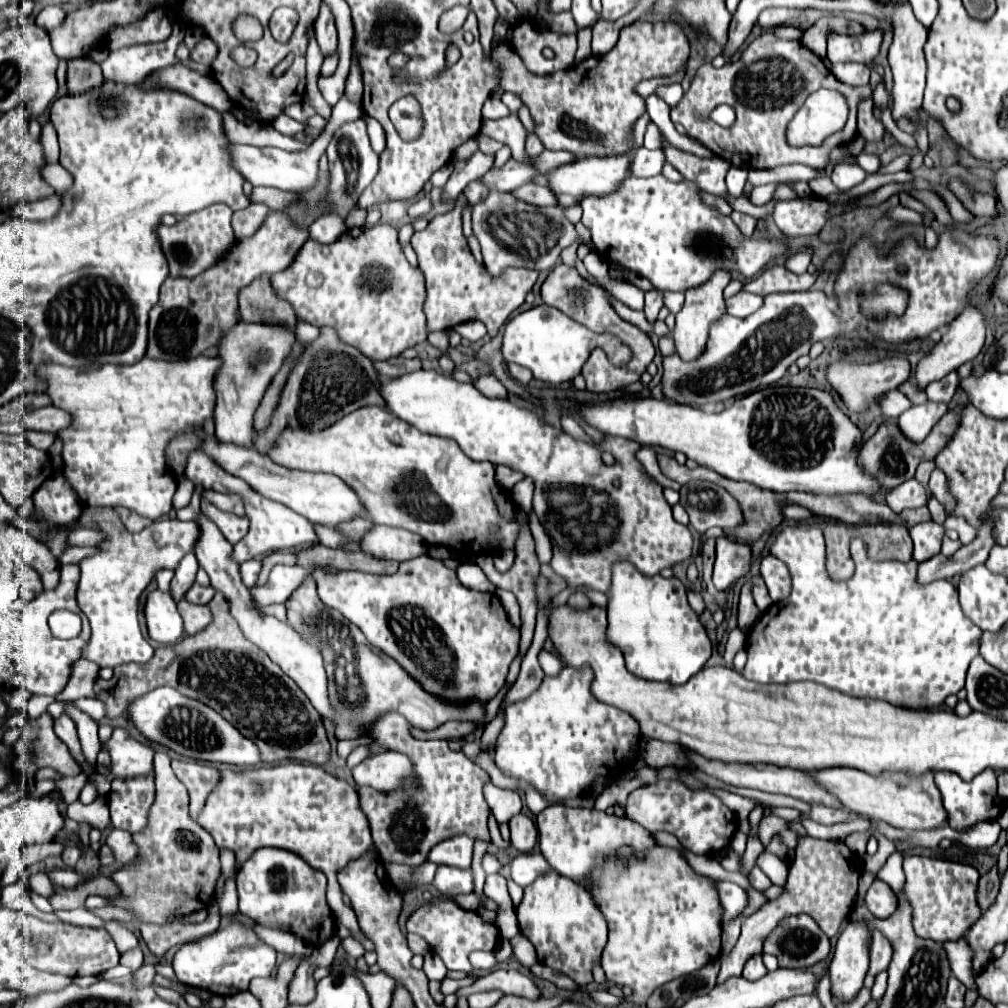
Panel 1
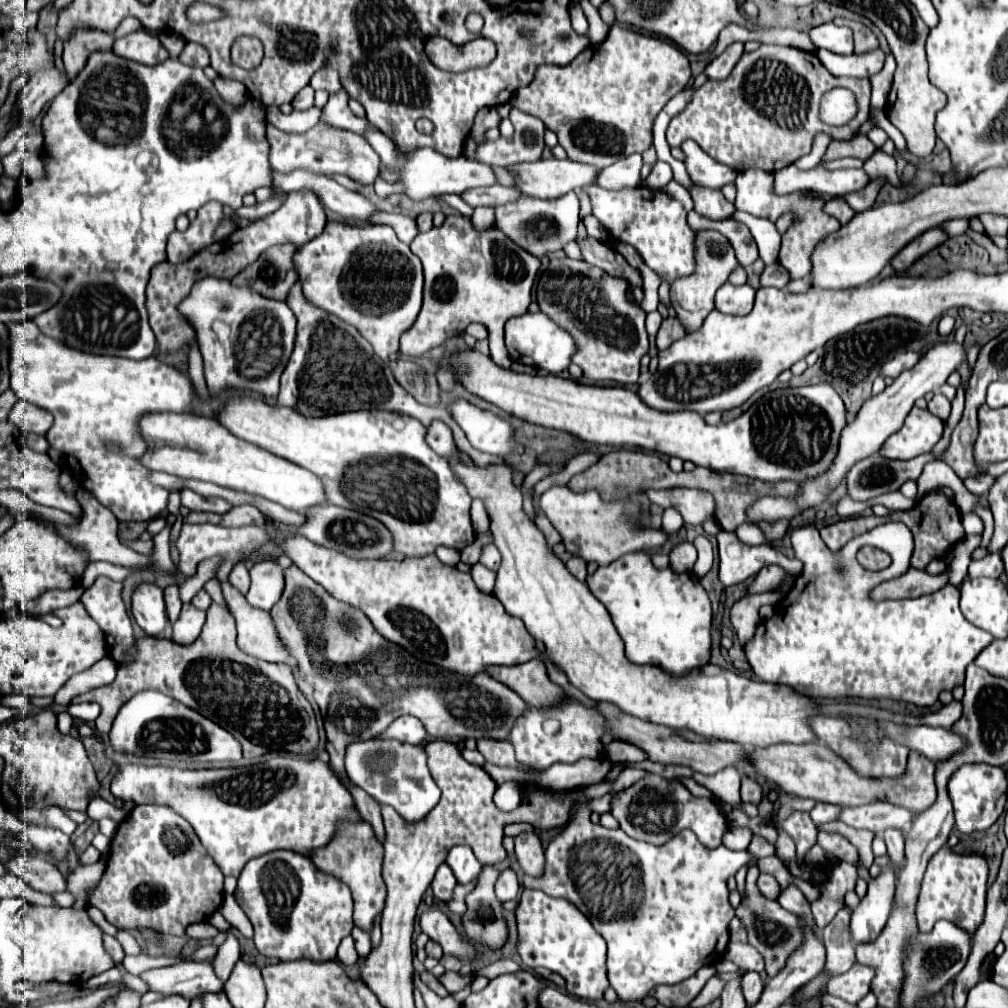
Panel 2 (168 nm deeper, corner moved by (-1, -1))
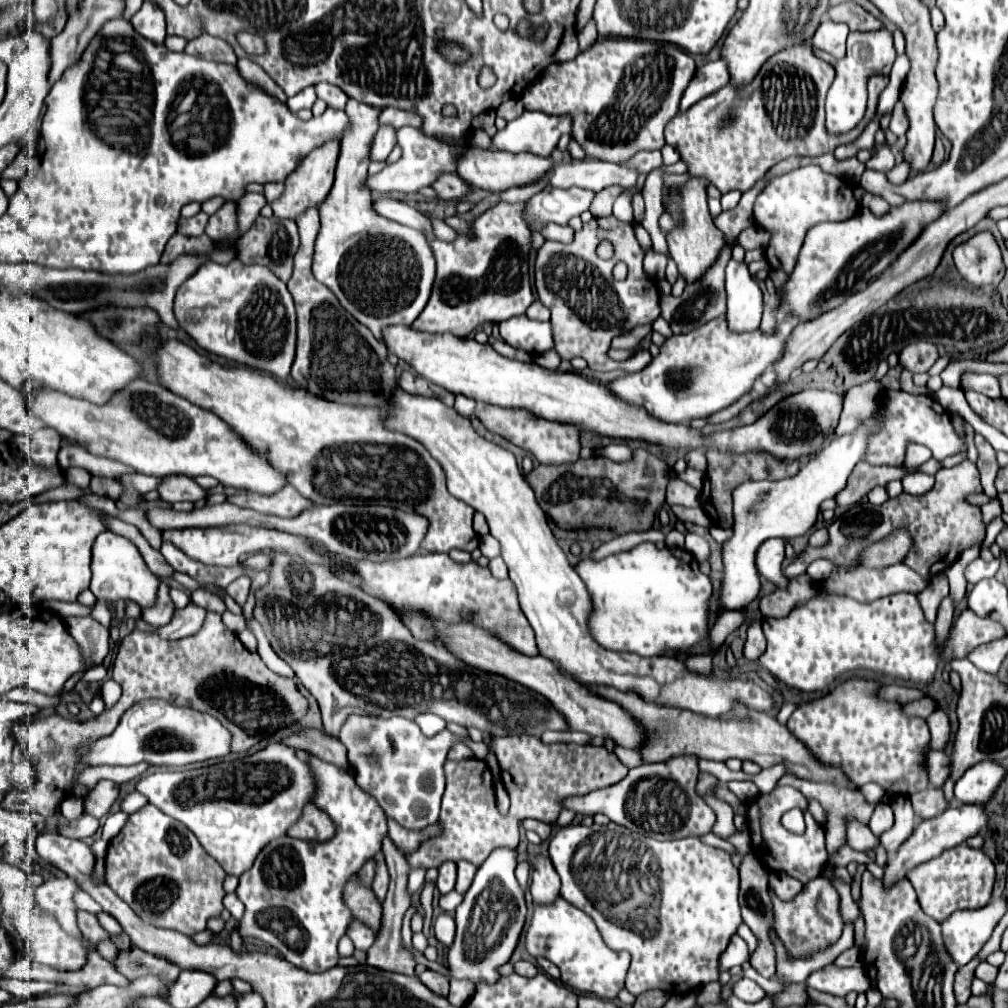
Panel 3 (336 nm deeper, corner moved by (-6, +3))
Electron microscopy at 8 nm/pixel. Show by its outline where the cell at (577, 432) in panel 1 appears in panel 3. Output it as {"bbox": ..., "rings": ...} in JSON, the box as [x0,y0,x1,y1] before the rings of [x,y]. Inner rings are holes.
{"bbox":[666,478,700,508],"rings":[[[672,478],[668,492],[666,492],[666,504],[696,508],[696,506],[700,506],[700,490],[696,490],[694,486],[686,484],[680,478]]]}

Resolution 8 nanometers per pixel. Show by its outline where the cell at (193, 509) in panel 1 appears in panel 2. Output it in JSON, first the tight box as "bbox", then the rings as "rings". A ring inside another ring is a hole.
{"bbox":[153,514,176,574],"rings":[[[172,514],[167,516],[167,524],[153,540],[155,540],[155,552],[153,552],[153,560],[155,560],[155,566],[159,570],[155,570],[157,574],[163,574],[161,570],[171,570],[175,572],[175,566],[171,562],[171,556],[169,556],[169,538],[171,533],[171,528],[175,522],[176,517]]]}

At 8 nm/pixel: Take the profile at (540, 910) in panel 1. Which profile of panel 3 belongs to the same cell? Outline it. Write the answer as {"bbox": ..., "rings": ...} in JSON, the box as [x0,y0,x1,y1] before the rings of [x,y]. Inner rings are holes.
{"bbox":[526,896,630,1000],"rings":[[[560,896],[550,904],[534,904],[532,922],[526,930],[526,950],[534,958],[542,956],[556,964],[562,974],[562,984],[602,1000],[614,1000],[618,996],[630,966],[630,954],[610,950],[592,918]]]}

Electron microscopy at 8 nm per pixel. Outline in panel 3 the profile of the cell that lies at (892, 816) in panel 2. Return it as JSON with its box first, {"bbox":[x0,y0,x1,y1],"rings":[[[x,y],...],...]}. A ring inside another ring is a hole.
{"bbox":[910,788,946,820],"rings":[[[926,788],[922,792],[916,792],[910,796],[912,808],[916,812],[918,818],[928,820],[934,818],[938,814],[942,814],[946,810],[946,800],[942,798],[942,790],[934,790],[934,788]]]}

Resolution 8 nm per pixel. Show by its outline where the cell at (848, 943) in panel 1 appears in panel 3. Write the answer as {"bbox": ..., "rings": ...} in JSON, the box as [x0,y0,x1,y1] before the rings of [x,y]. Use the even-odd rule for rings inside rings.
{"bbox":[882,804,986,888],"rings":[[[952,804],[952,806],[948,806],[940,816],[920,822],[914,828],[912,836],[898,848],[898,852],[888,858],[886,868],[884,868],[884,876],[882,876],[882,884],[886,888],[890,888],[892,884],[896,884],[902,878],[906,878],[908,870],[916,868],[918,864],[924,864],[926,860],[930,860],[934,856],[938,856],[942,850],[948,850],[948,848],[954,848],[954,846],[962,844],[966,838],[978,834],[984,826],[986,826],[984,806],[966,806],[966,804]]]}

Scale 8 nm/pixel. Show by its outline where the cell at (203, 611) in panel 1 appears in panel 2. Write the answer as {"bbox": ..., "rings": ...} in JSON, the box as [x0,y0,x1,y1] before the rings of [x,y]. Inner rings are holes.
{"bbox":[173,604,205,644],"rings":[[[183,604],[183,610],[173,624],[173,636],[177,644],[191,644],[199,634],[205,624],[205,612],[197,610],[193,604]]]}

